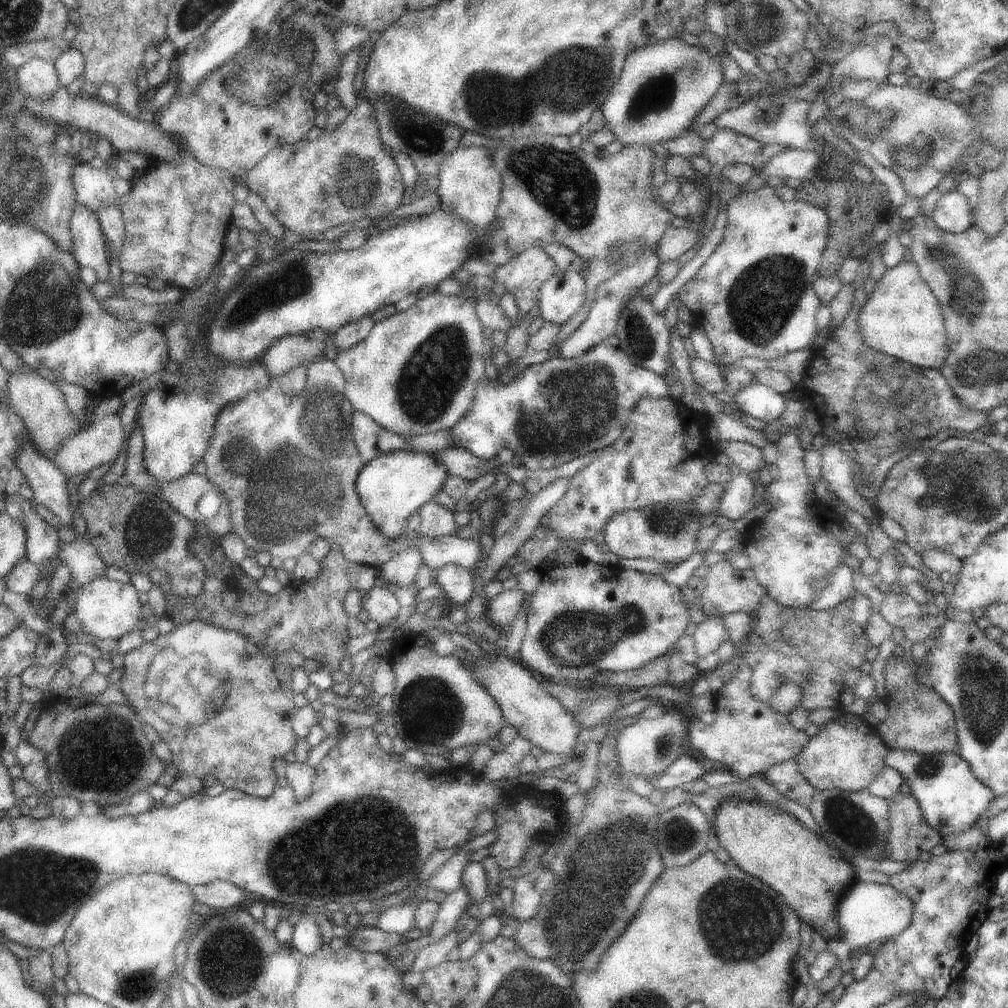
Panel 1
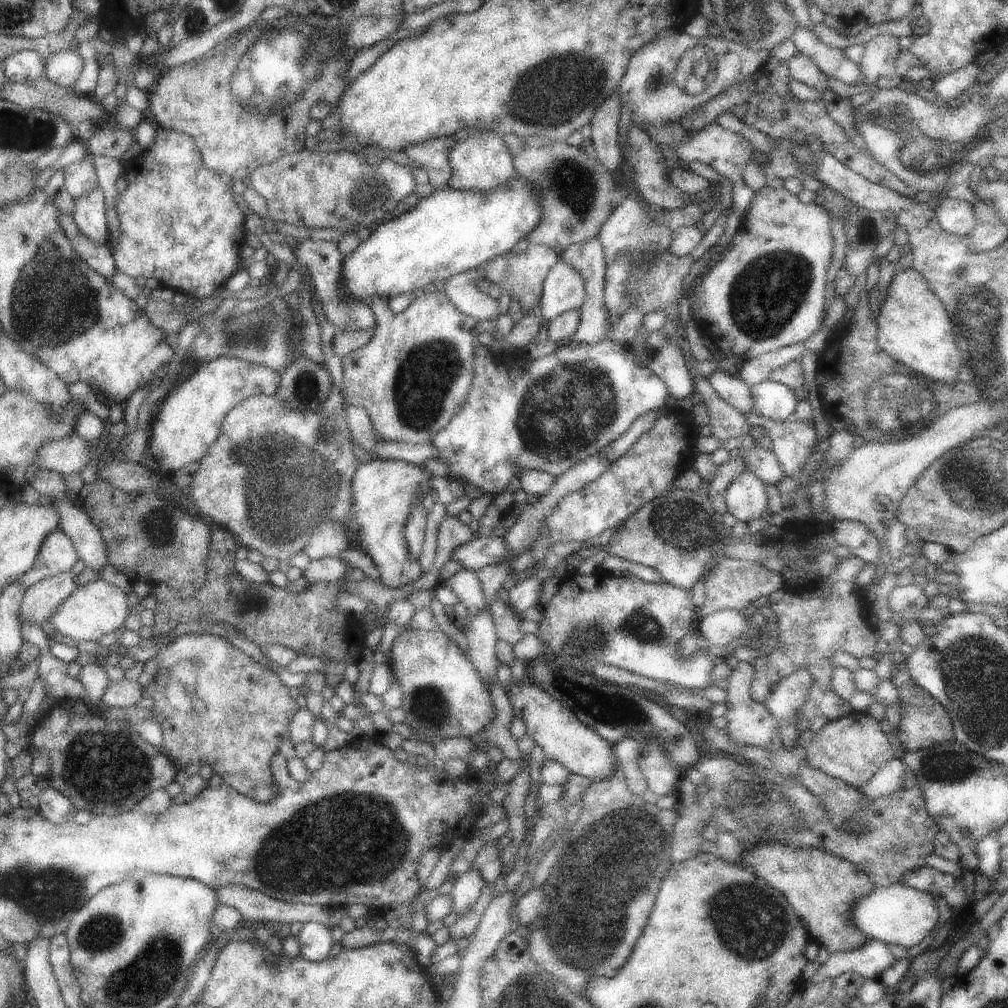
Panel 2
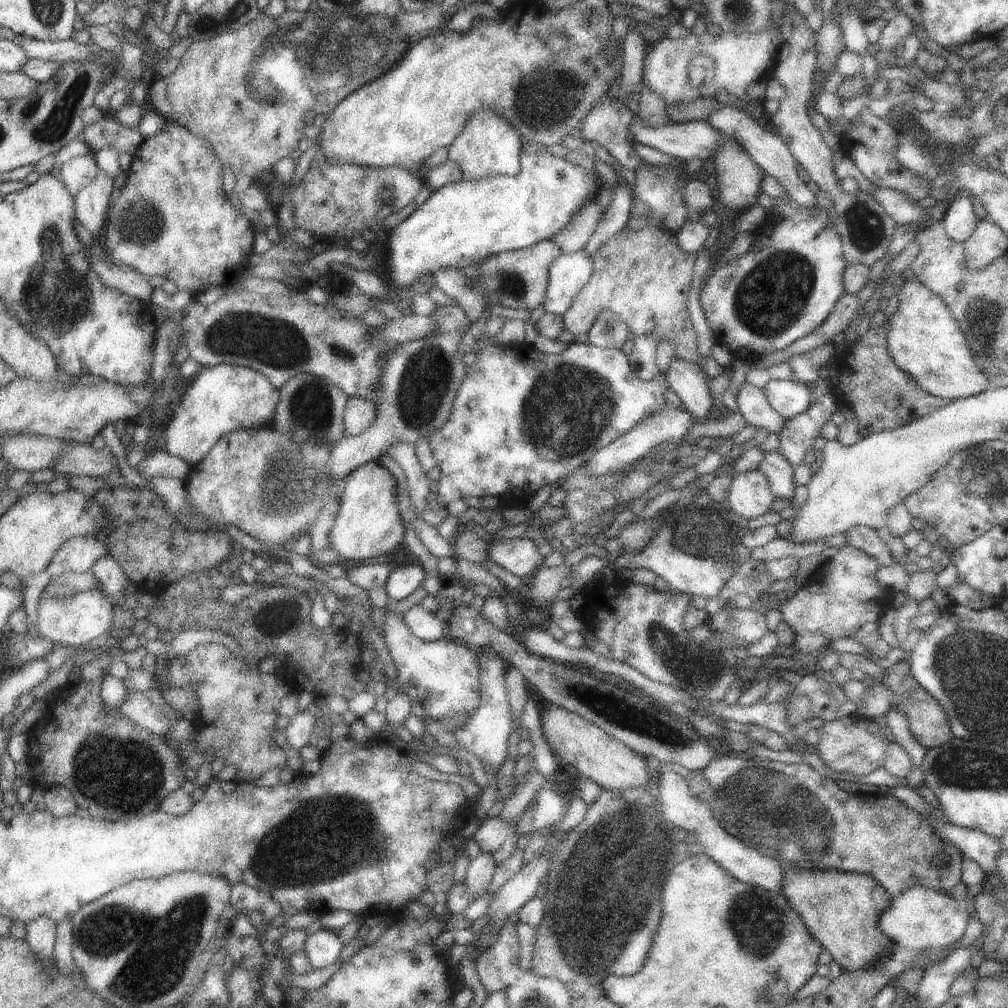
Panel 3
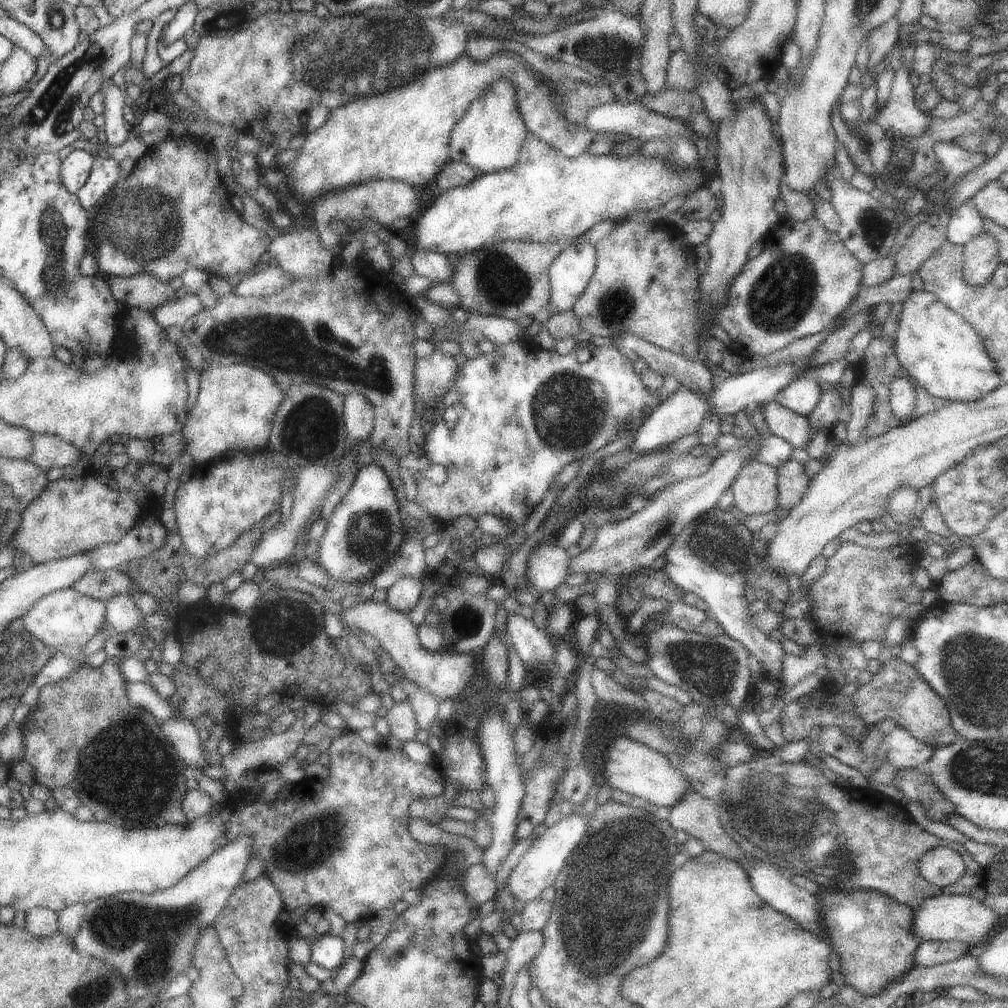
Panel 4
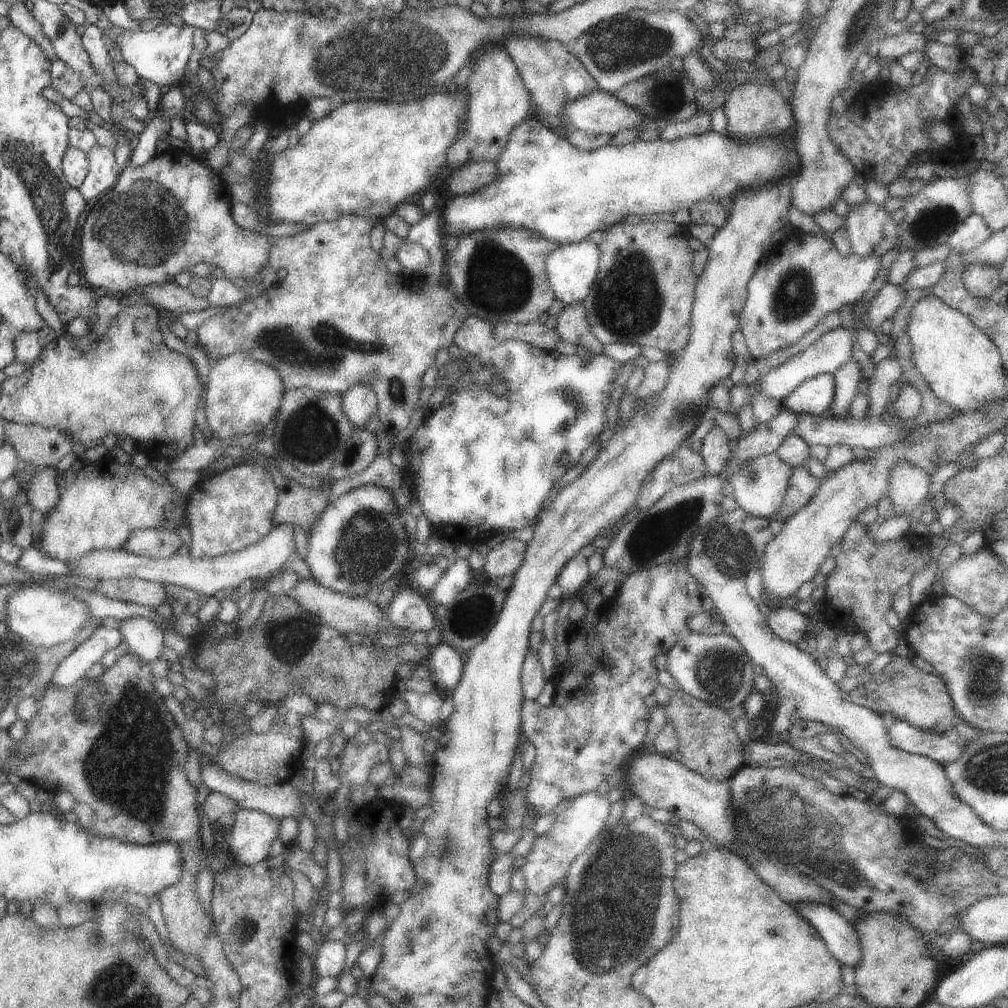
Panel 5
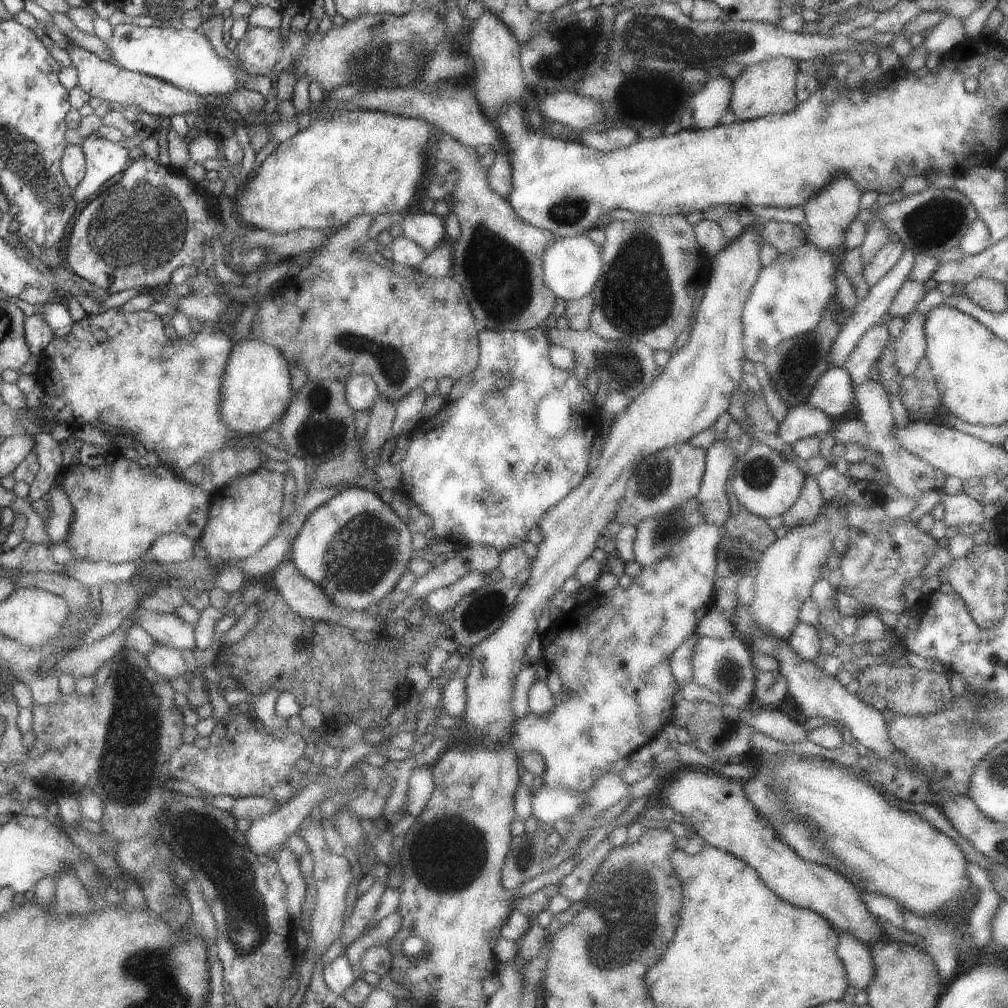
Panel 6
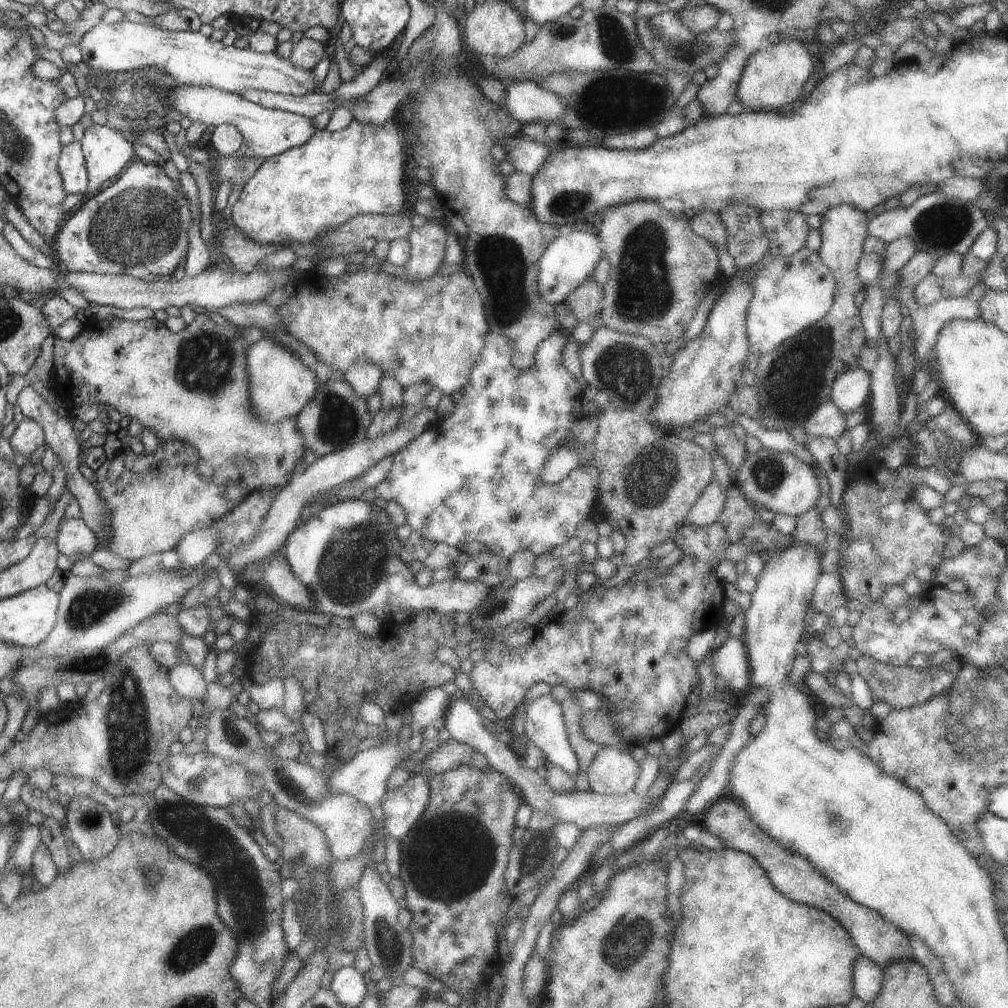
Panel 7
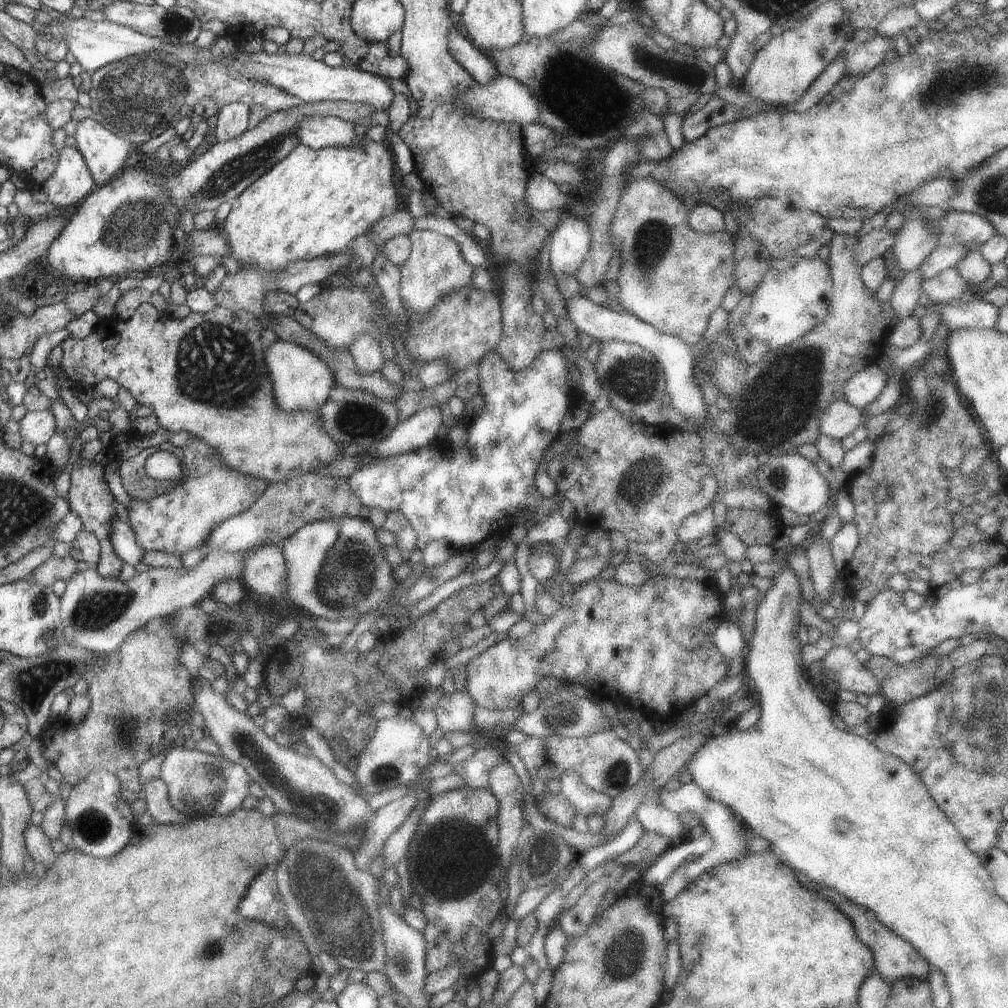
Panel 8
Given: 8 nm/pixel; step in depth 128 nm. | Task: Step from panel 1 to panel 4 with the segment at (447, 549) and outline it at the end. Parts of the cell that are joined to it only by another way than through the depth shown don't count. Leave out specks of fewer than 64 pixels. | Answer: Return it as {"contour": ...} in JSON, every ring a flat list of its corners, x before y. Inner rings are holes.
{"contour":[[538,543,526,559,525,576,539,592,556,590,569,577,572,558,557,545]]}

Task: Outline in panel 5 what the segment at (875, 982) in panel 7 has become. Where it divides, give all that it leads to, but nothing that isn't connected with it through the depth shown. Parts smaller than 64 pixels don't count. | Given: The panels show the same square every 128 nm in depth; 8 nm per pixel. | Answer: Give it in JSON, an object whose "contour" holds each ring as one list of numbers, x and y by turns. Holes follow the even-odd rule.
{"contour":[[813,902,788,904,817,930,841,963,854,968,861,961,857,932,851,920,847,920,836,908]]}

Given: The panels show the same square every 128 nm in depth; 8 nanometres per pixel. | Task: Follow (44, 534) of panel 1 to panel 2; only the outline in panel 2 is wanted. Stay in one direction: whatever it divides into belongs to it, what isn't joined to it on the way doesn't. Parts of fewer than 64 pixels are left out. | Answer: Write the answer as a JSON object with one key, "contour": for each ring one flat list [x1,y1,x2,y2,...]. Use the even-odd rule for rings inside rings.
{"contour":[[62,530,51,532,46,535,33,568,21,576,21,581,28,588,43,578,70,570,78,560,79,556,70,537]]}

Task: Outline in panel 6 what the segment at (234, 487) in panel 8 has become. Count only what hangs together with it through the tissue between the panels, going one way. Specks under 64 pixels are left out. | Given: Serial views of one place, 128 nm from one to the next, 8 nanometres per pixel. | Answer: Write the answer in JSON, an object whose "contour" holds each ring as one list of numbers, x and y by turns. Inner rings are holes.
{"contour":[[110,452,99,467,78,464,60,468,60,486,68,495,73,508,73,517,68,536,63,544,80,561,104,561,105,563,125,563,144,556,147,548,164,535,183,534,198,541,209,518,210,495,201,487,186,479,178,479,167,466,141,468,136,460,125,459,119,453]]}

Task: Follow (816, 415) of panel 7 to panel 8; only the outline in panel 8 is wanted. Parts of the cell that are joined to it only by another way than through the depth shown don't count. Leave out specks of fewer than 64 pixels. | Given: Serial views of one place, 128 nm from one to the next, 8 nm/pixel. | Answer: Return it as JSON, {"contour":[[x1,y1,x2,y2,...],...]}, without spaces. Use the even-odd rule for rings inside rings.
{"contour":[[838,401,830,404,820,418,820,435,842,440,848,437,862,423,862,410,850,402]]}

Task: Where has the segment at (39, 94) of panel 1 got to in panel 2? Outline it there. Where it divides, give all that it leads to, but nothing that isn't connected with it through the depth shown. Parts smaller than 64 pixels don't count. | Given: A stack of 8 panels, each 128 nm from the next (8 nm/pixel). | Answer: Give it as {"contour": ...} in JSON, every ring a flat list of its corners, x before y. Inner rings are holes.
{"contour":[[21,51,3,61,10,81,25,83,46,77,46,61,40,53]]}

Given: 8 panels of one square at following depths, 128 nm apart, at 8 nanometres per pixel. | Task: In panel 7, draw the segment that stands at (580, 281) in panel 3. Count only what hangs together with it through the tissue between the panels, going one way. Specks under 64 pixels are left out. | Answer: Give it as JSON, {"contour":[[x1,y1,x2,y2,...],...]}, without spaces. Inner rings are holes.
{"contour":[[573,231,554,238,554,244,546,247,544,254,538,261,538,288,541,290,542,298,551,305,564,302,566,297,593,275,603,251,603,244,598,235]]}

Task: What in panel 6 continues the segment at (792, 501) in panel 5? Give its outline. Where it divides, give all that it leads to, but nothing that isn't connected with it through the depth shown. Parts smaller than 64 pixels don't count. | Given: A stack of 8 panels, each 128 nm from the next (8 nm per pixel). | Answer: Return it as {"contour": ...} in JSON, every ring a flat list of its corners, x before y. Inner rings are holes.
{"contour":[[806,475,805,485,797,501,782,515,783,524,794,528,812,522,819,515,824,501,815,475]]}

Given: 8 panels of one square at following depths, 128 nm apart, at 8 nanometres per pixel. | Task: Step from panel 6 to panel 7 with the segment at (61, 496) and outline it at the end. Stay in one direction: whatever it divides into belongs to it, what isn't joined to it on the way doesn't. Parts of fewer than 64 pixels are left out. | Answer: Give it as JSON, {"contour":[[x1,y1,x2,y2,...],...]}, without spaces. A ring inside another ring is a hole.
{"contour":[[63,516,57,527,55,542,59,552,68,557,72,554,88,556,98,548,96,533,86,526,82,517,69,519]]}

